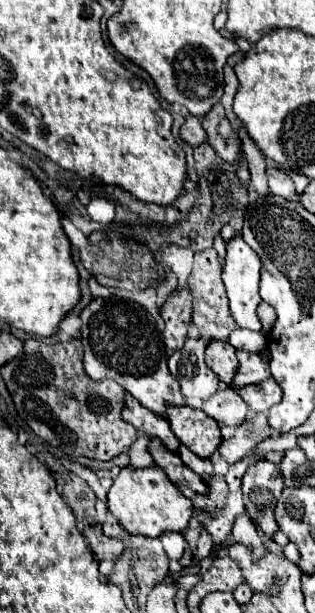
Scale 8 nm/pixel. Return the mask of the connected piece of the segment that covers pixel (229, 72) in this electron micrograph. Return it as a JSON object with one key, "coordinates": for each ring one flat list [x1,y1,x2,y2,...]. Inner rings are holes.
{"coordinates":[[226,63,224,67,223,81,225,81,225,87,224,87,224,95,221,98,221,104,225,109,227,118,231,121,233,130,235,131,235,133,238,134,240,125,236,115,232,110,232,104,239,86,239,82,233,70,233,67,228,63]]}

